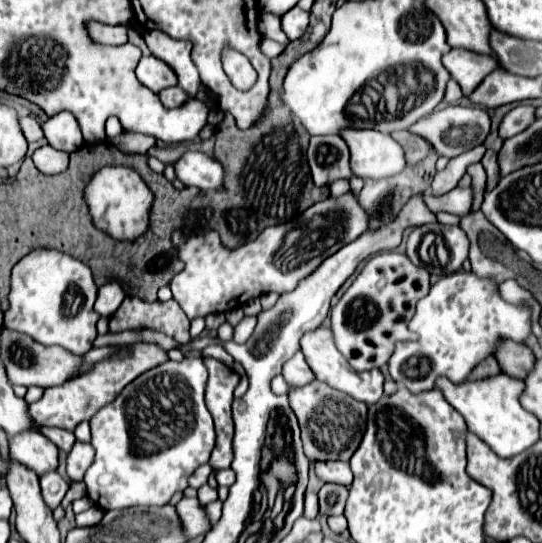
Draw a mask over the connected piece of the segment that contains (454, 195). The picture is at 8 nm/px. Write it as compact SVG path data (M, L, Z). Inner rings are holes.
M453 188L451 192L447 192L443 196L433 196L433 194L423 194L423 196L433 214L449 212L449 214L457 214L457 216L465 216L469 212L471 200L473 200L471 188Z

